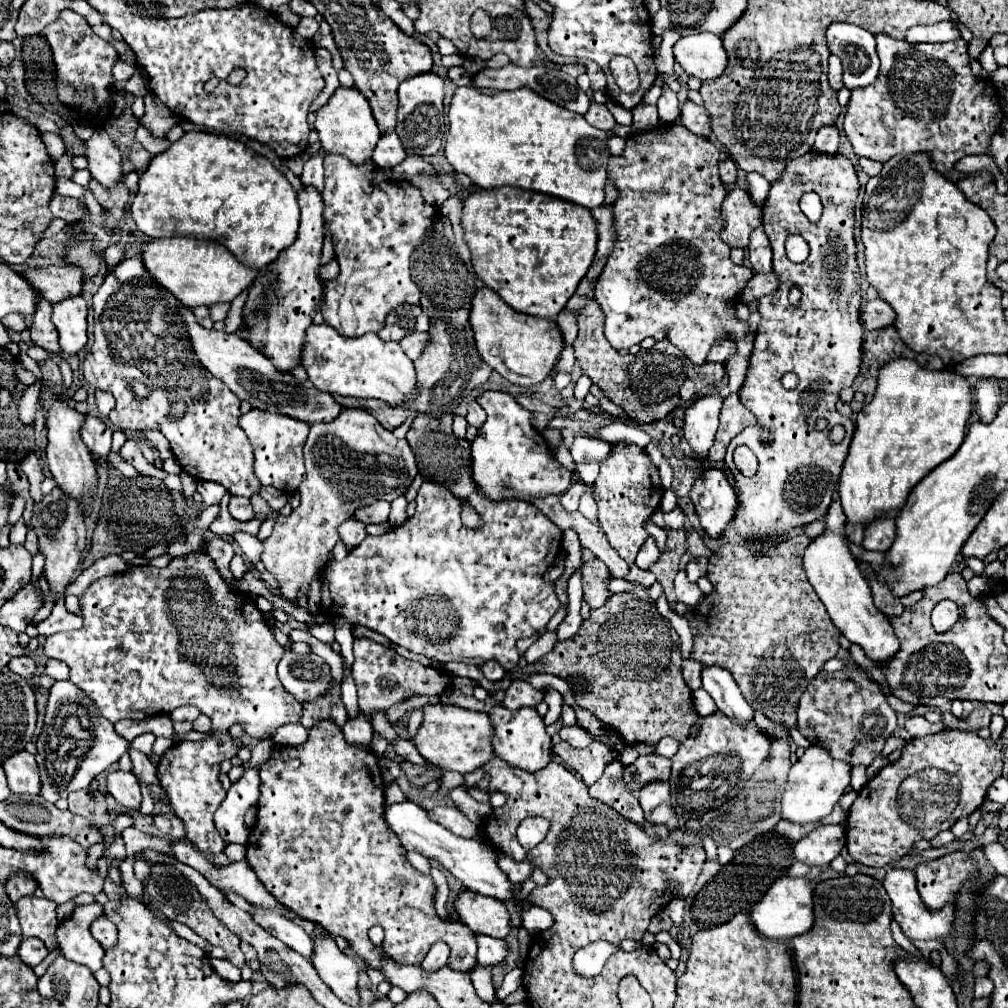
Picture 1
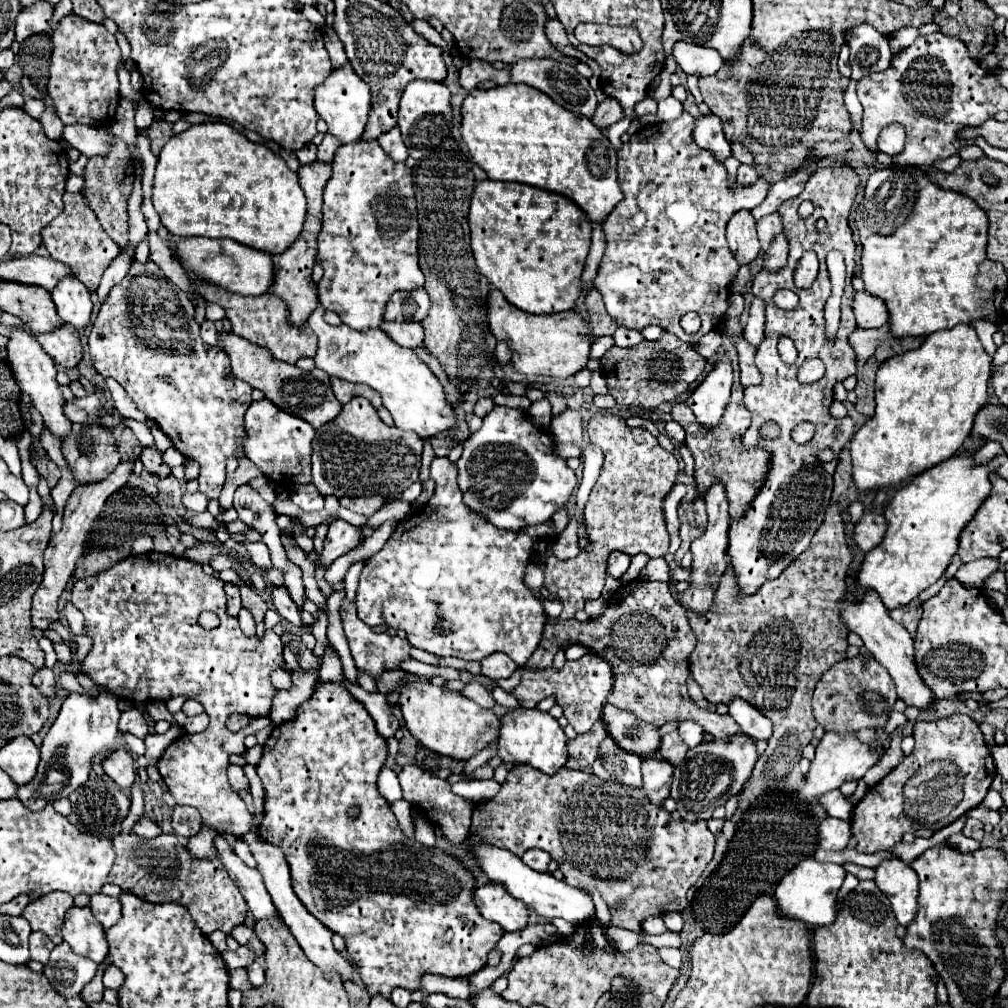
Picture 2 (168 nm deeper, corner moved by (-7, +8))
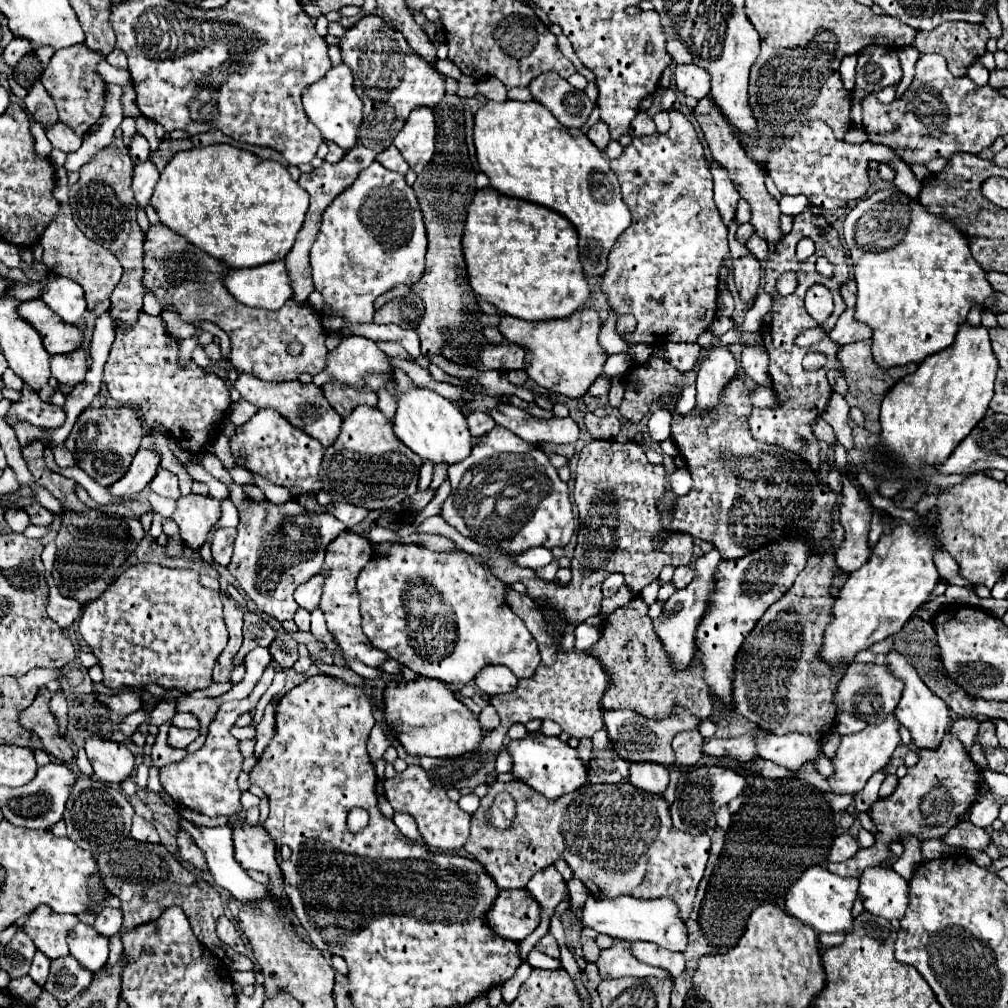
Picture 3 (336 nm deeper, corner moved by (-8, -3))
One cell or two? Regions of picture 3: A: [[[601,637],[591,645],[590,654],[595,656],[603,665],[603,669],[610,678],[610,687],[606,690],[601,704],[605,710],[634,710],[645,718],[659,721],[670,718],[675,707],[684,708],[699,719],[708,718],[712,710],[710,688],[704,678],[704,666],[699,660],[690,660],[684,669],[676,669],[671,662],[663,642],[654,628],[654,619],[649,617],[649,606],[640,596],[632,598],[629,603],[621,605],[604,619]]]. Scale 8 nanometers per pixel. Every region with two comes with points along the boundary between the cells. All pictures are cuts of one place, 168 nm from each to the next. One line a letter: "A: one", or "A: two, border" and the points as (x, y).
A: one

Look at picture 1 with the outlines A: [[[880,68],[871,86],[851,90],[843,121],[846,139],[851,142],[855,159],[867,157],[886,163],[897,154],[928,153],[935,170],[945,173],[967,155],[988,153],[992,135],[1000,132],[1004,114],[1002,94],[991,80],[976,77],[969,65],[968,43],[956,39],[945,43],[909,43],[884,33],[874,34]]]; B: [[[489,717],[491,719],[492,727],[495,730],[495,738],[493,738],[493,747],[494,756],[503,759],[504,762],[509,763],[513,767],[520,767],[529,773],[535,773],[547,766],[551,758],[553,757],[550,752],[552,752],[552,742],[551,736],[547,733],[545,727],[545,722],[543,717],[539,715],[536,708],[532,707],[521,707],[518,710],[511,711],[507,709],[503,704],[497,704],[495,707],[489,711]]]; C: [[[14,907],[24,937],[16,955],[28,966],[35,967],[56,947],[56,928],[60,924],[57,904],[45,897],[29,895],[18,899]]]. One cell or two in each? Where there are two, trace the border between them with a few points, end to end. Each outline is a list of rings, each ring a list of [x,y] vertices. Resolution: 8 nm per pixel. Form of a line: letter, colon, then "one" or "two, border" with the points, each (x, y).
A: one
B: one
C: two, border (24, 938), (35, 936), (48, 950)

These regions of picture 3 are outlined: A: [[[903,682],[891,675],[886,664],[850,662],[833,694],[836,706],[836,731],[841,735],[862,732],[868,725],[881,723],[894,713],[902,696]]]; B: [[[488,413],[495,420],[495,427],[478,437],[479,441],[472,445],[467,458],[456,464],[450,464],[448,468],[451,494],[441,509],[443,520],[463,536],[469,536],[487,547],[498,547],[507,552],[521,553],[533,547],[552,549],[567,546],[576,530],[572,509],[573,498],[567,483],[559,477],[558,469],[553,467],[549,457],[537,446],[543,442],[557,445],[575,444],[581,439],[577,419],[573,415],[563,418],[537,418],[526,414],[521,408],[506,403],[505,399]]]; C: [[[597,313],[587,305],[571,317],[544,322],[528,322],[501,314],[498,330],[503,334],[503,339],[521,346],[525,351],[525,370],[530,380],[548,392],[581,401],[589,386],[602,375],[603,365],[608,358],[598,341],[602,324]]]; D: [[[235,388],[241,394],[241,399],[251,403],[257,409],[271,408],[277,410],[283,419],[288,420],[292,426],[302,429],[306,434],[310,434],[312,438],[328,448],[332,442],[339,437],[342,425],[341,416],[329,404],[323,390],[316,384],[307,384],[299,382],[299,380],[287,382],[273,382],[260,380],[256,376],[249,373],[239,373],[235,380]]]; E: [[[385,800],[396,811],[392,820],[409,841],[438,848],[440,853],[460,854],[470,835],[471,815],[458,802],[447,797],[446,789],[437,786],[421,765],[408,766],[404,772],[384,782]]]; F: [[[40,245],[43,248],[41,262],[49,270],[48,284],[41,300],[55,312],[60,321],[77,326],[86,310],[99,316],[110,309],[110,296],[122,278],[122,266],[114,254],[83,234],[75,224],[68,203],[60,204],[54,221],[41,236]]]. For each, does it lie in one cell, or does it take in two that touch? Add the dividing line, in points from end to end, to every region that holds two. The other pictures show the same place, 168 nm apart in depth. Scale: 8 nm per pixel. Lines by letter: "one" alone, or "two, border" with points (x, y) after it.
A: two, border (838, 713), (850, 713), (853, 716), (860, 717), (868, 724)
B: two, border (496, 425), (502, 425), (537, 445)
C: one
D: one
E: two, border (396, 811), (408, 813), (414, 819), (418, 831), (426, 844)
F: two, border (49, 274), (69, 277), (73, 280), (83, 290), (88, 309)

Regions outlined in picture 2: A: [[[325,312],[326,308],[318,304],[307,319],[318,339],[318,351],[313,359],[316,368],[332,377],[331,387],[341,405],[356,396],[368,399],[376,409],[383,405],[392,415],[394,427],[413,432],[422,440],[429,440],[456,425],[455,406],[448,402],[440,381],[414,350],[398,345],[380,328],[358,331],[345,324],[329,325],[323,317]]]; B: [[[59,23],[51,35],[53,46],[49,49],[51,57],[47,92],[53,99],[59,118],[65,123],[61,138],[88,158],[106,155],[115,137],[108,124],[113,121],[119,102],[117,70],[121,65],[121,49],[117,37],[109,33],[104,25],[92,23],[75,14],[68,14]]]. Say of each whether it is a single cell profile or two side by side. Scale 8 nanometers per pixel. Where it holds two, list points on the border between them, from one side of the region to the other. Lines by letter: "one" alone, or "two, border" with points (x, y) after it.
A: two, border (332, 377), (339, 377), (347, 381), (364, 383), (371, 386), (379, 395), (383, 404)
B: two, border (65, 125), (77, 122), (107, 127)

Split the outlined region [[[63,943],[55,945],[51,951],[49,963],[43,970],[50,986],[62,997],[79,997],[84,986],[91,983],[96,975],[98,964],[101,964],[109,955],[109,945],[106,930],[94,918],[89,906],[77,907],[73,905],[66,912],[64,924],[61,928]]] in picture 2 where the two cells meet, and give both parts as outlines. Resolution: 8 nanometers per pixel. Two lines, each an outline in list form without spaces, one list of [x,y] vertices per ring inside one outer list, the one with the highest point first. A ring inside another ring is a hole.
[[[73,905],[66,912],[61,928],[63,942],[68,943],[76,954],[101,964],[109,955],[106,930],[94,918],[89,906]]]
[[[59,943],[51,951],[49,963],[43,970],[50,986],[62,997],[79,997],[84,986],[91,983],[98,964],[87,957],[81,957],[68,943]]]

